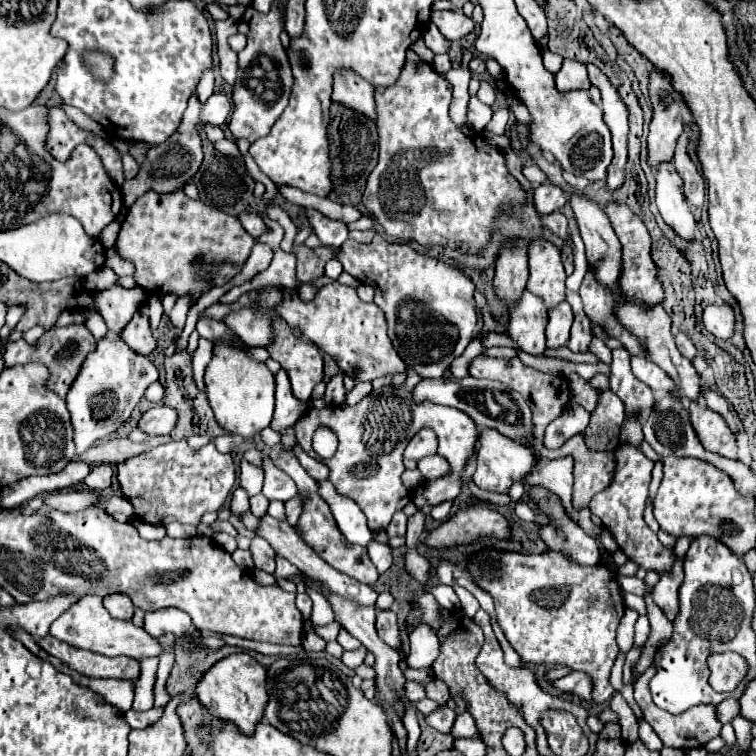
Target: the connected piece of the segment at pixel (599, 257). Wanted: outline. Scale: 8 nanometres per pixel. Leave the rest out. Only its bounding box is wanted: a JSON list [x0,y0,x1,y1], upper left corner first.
[570,191,622,291]

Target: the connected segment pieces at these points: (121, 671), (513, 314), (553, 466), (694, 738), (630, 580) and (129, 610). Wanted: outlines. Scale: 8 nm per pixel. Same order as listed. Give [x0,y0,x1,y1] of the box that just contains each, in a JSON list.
[[36,635,140,681],[508,289,546,355],[520,457,576,519],[634,663,722,749],[618,575,646,597],[104,593,134,619]]

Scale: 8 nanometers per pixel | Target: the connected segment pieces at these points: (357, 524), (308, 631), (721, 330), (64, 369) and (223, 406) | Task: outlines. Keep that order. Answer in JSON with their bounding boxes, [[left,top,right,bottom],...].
[[318,481,372,547],[302,623,326,651],[704,305,734,339],[4,325,96,397],[204,335,274,439]]

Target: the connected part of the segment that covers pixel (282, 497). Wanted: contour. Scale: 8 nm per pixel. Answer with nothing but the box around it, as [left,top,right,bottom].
[261,455,297,501]

